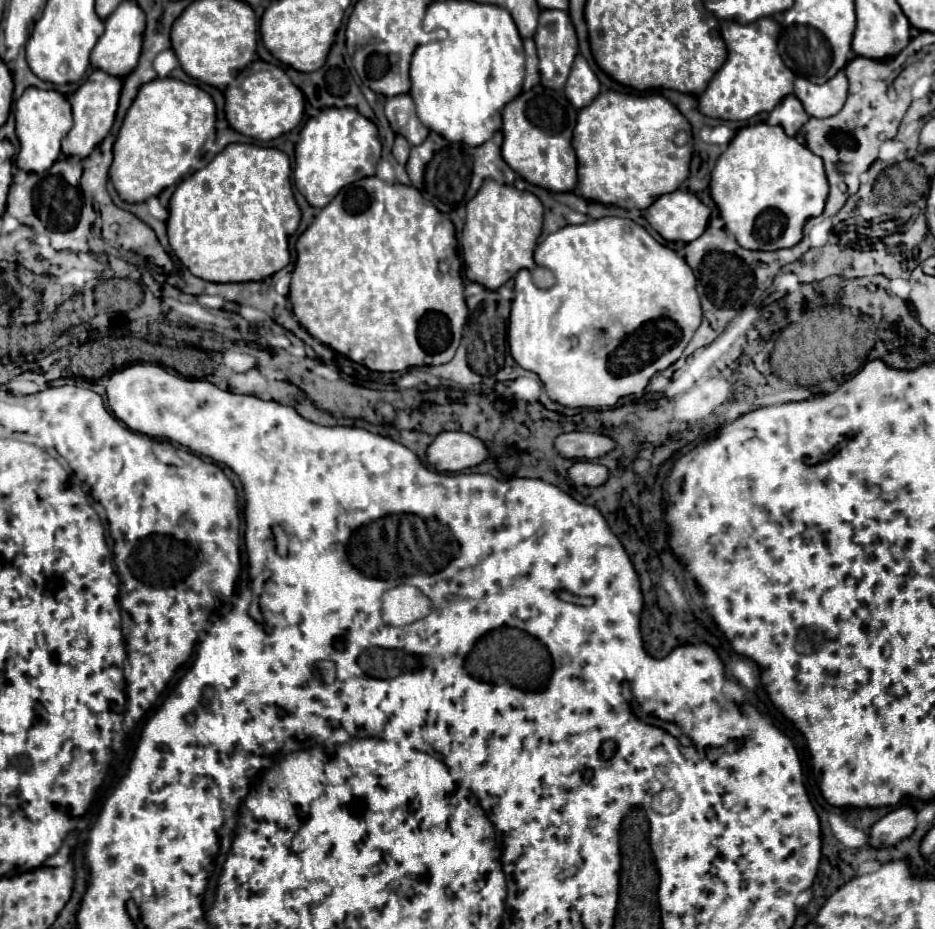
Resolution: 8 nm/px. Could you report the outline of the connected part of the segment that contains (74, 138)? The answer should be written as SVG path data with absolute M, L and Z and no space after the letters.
M93 70L89 74L89 78L79 86L75 96L69 96L69 102L73 108L73 128L71 128L69 136L63 140L65 156L87 158L105 140L105 136L109 134L109 130L115 122L119 92L121 92L121 78L109 76L103 70Z

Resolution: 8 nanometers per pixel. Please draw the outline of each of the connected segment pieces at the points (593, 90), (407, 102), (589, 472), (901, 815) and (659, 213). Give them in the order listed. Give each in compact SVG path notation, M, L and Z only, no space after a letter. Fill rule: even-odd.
M577 54L575 62L573 62L573 68L571 68L571 74L567 78L567 84L565 84L567 100L577 110L585 108L599 94L599 88L601 88L601 84L597 80L597 76L593 74L593 70L589 68L587 60L581 54Z
M399 94L393 96L385 102L385 116L393 128L395 134L401 134L409 140L409 144L421 144L429 130L419 122L415 114L415 106L409 94Z
M577 460L567 470L567 476L577 486L601 486L609 478L609 470L601 464L593 464L593 462L587 462L587 460Z
M909 806L895 808L873 824L869 832L869 846L871 848L893 846L911 836L913 830L915 830L915 812Z
M681 188L655 200L643 216L665 240L693 242L707 228L709 208L695 194Z

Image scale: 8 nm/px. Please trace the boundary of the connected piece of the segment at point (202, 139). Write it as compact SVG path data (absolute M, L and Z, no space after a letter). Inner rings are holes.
M155 78L141 86L133 100L123 126L113 144L113 158L109 178L125 202L145 202L151 196L159 196L165 188L177 186L183 178L201 168L201 160L209 146L215 142L215 104L211 96L195 84L185 84L175 78Z

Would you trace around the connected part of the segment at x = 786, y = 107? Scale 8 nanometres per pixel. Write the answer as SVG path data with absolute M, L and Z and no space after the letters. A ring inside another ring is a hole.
M793 94L785 96L781 104L769 114L769 124L781 126L787 136L795 136L807 120L809 114L803 110L803 104Z

